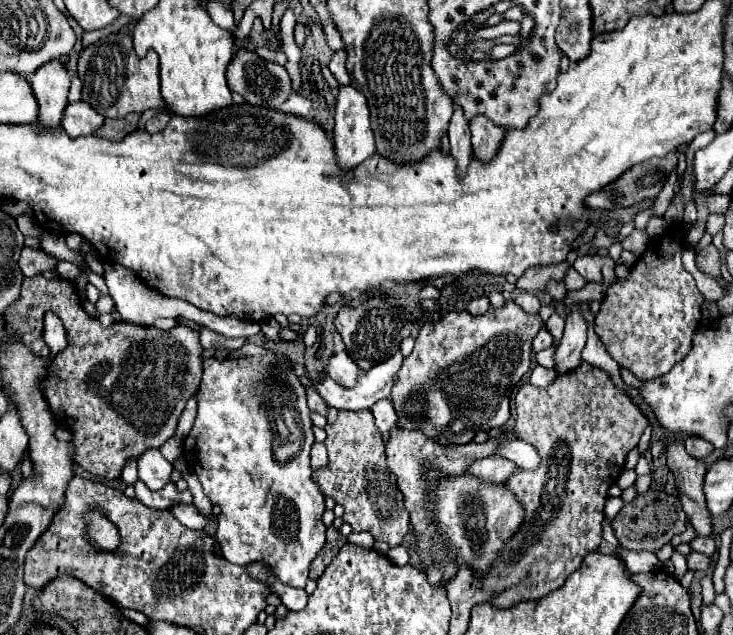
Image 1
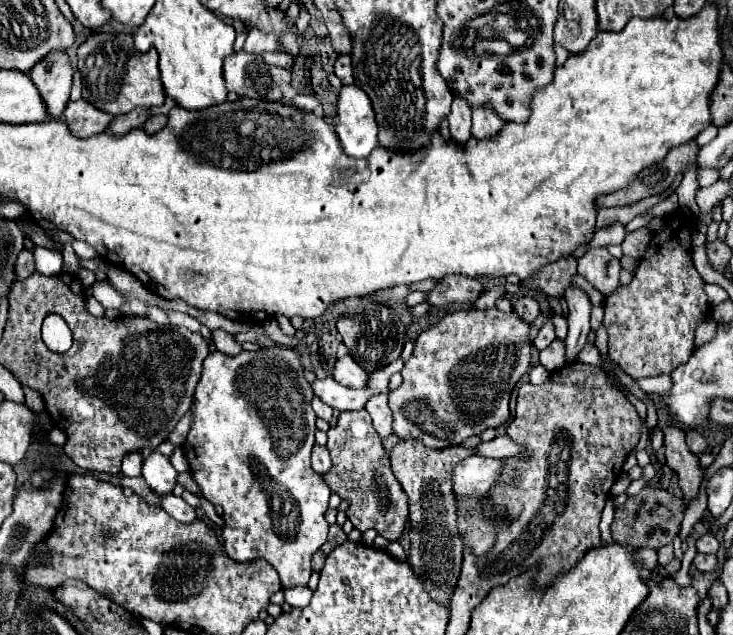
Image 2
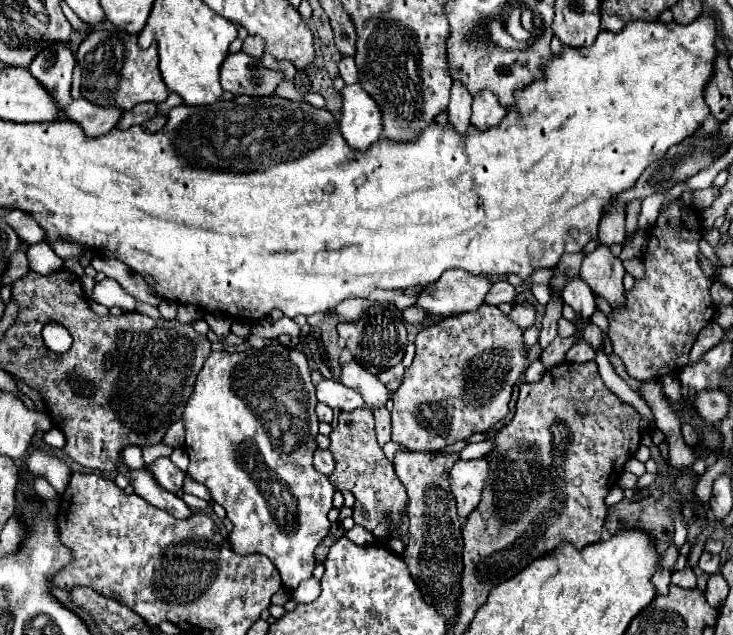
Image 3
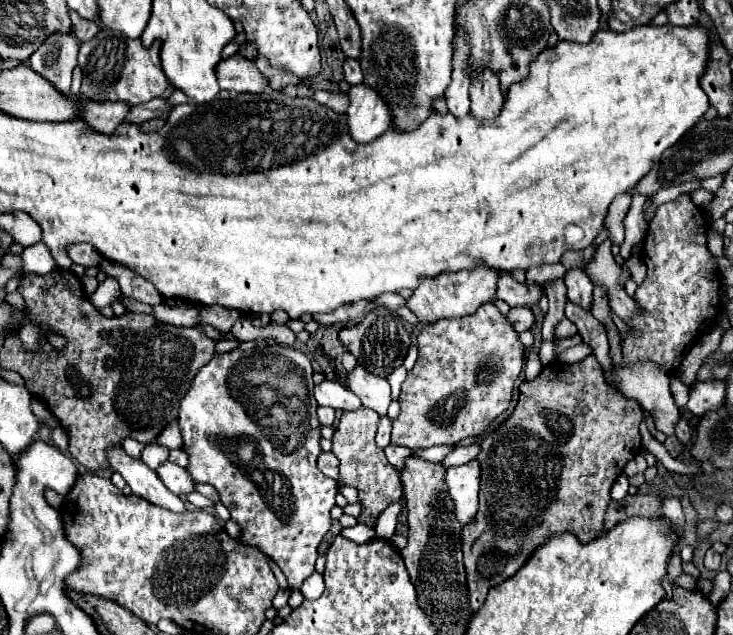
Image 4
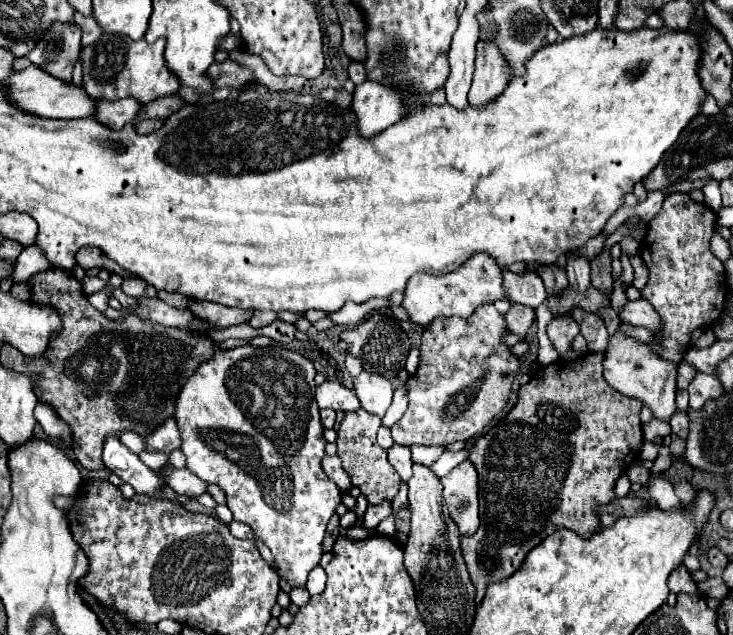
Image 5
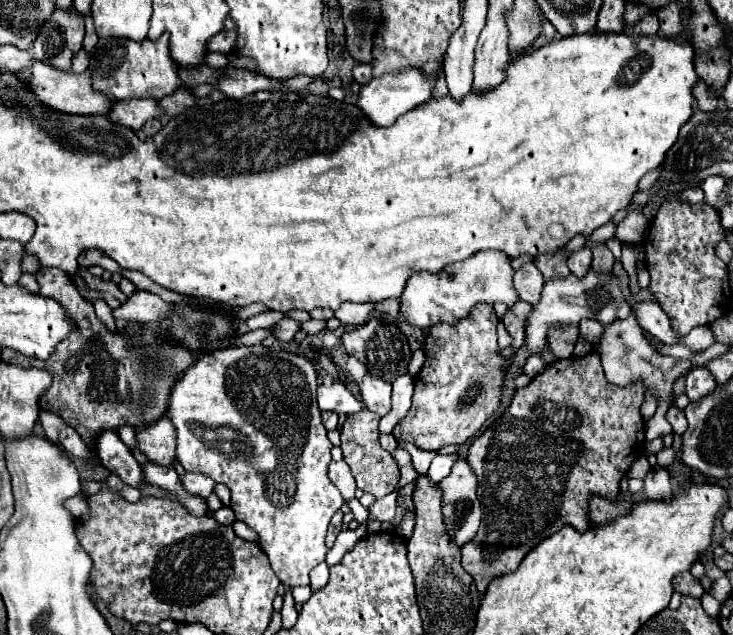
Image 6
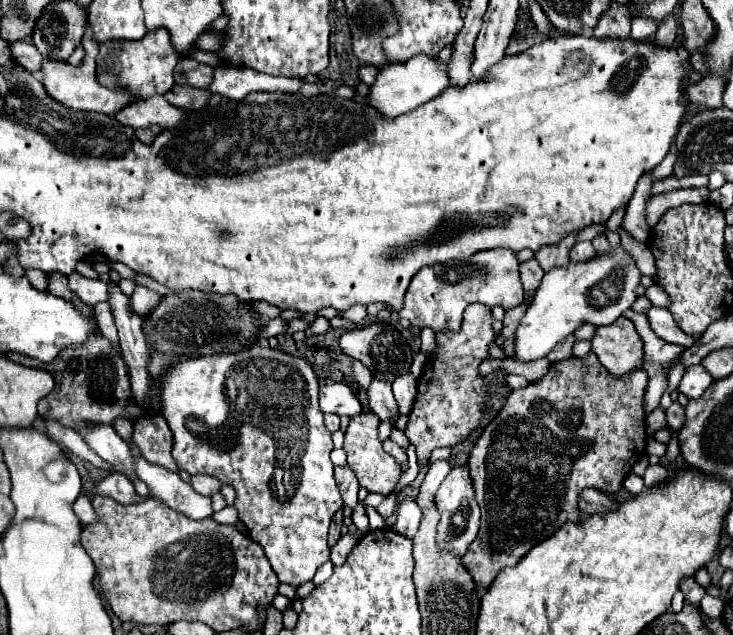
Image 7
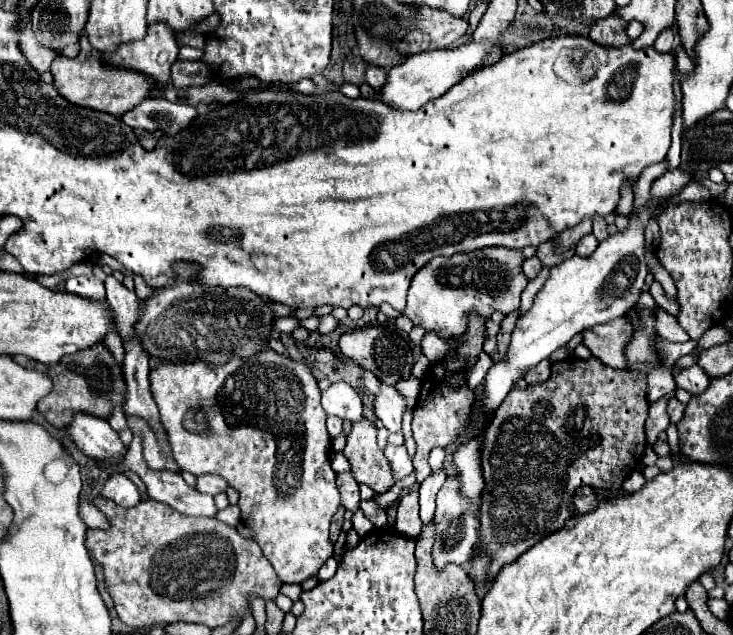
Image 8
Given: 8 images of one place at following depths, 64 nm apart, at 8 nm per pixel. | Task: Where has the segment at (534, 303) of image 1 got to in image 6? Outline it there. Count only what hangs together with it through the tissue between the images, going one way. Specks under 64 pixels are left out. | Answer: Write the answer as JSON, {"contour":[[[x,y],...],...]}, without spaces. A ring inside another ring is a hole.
{"contour":[[[520,300],[514,306],[510,306],[510,310],[502,318],[506,330],[512,336],[512,346],[514,348],[520,348],[524,344],[524,326],[526,326],[526,320],[528,320],[530,312],[532,312],[532,304]]]}

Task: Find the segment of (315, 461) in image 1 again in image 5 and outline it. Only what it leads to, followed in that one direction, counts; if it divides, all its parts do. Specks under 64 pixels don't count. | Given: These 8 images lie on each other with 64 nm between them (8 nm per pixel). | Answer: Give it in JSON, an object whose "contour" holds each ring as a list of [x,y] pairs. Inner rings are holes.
{"contour":[[[324,456],[324,460],[322,460],[322,470],[326,472],[326,476],[330,478],[330,480],[334,480],[336,484],[338,484],[338,488],[342,490],[342,492],[346,492],[352,484],[350,484],[350,480],[348,480],[348,476],[346,476],[346,472],[342,470],[342,464],[340,464],[340,458],[338,456]]]}

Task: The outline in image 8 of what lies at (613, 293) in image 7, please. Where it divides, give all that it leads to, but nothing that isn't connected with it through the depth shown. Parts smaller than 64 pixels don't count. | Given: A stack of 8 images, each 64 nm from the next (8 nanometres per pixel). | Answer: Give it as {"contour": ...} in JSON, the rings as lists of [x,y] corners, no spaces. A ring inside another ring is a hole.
{"contour":[[[680,170],[662,174],[652,184],[652,200],[646,206],[642,206],[638,216],[628,216],[630,224],[624,232],[610,236],[588,258],[572,256],[562,264],[550,268],[550,276],[538,290],[532,308],[524,312],[516,322],[506,360],[494,364],[484,378],[484,398],[482,398],[484,412],[492,416],[496,408],[502,404],[502,400],[508,396],[508,392],[514,388],[514,382],[522,378],[524,372],[528,372],[540,360],[548,358],[556,348],[566,346],[574,334],[592,328],[596,324],[620,318],[630,308],[636,306],[640,292],[644,288],[644,278],[648,274],[644,260],[644,230],[654,212],[652,204],[666,202],[668,198],[678,194],[690,182],[690,178],[692,178],[690,174]]]}

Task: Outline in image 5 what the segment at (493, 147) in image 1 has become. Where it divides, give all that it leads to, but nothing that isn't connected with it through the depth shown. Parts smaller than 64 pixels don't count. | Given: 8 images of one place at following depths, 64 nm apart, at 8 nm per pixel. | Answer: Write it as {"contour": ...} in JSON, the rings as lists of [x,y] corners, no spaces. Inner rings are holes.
{"contour":[[[480,42],[476,52],[476,70],[472,88],[468,94],[468,100],[474,108],[482,108],[484,104],[490,104],[504,92],[508,86],[508,68],[504,68],[504,58],[500,58],[500,52],[490,42]]]}

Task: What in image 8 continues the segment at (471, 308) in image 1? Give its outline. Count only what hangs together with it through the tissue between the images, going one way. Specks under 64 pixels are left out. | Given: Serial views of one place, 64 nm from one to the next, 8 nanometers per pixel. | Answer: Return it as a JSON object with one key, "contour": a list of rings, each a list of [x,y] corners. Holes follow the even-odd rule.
{"contour":[[[536,256],[524,260],[524,264],[522,264],[522,272],[528,280],[534,280],[540,270],[542,270],[542,264],[540,264],[540,260],[536,260]]]}

